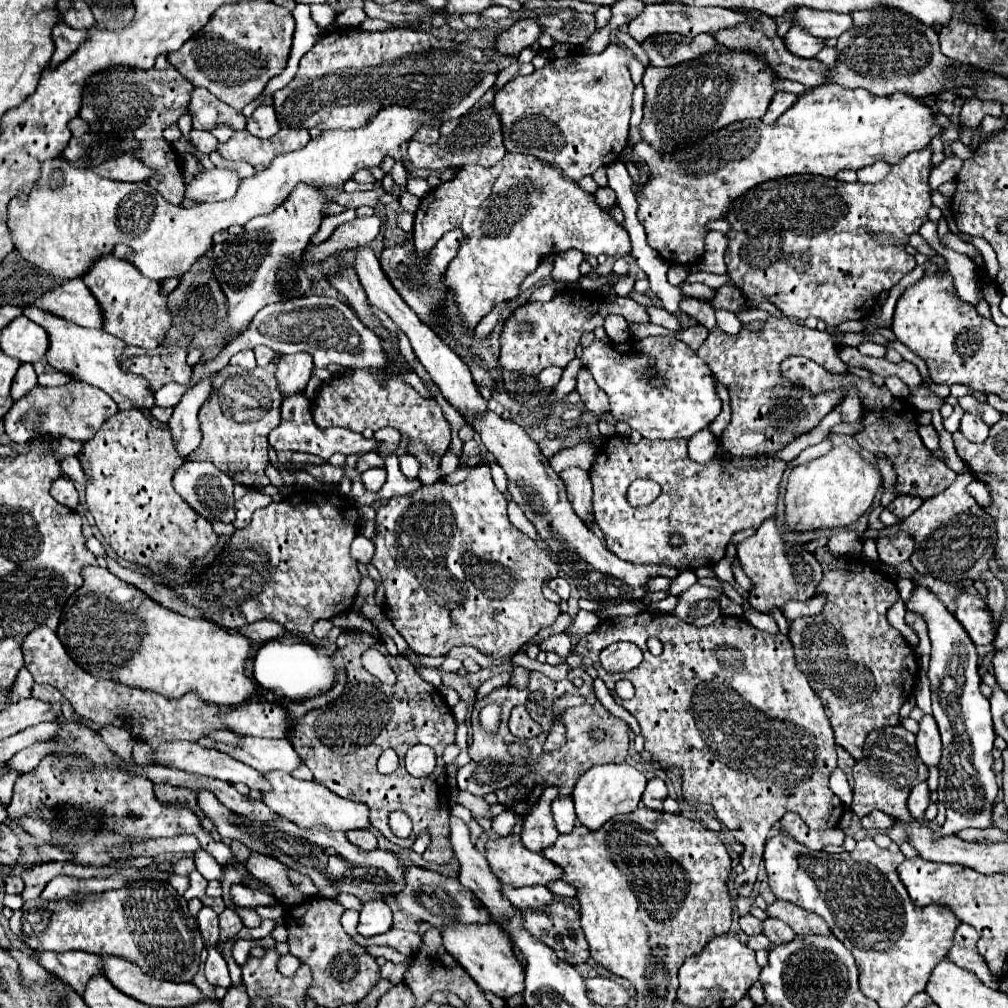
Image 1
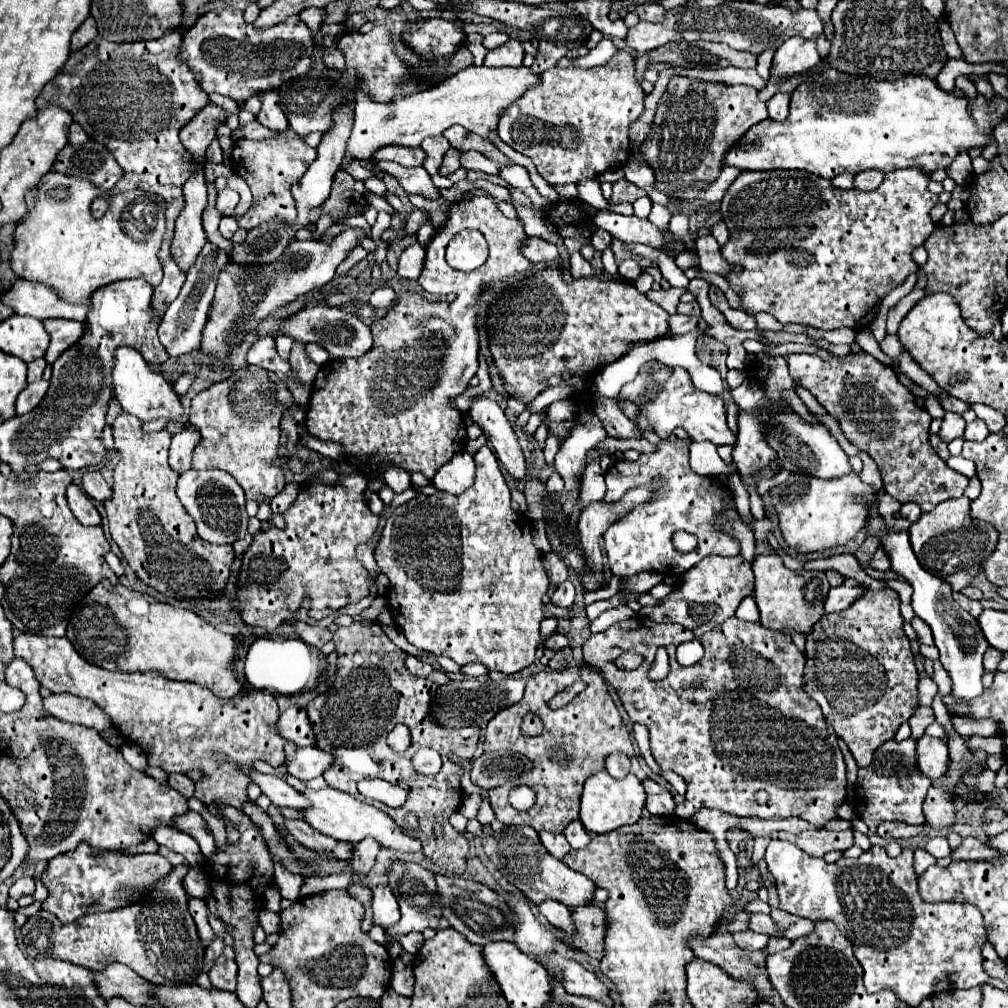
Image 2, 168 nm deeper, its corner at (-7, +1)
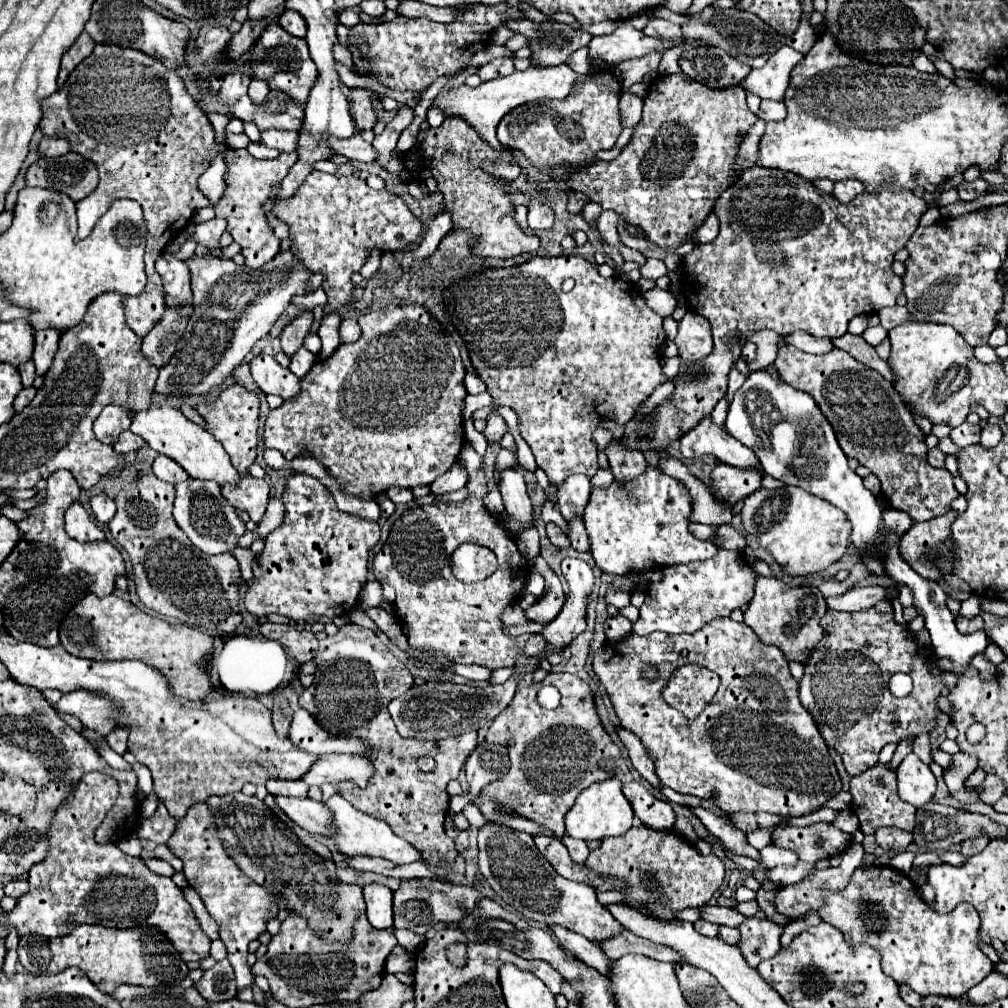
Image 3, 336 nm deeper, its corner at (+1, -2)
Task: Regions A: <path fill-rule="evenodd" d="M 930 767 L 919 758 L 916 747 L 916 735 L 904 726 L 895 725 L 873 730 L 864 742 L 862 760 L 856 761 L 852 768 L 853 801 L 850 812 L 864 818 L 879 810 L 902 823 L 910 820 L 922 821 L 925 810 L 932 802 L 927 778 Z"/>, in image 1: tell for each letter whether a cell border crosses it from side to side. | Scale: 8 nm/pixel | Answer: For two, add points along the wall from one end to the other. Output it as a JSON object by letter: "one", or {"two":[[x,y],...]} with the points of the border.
{"A":{"two":[[925,781],[920,782],[910,792],[906,802],[908,812],[914,819]]}}

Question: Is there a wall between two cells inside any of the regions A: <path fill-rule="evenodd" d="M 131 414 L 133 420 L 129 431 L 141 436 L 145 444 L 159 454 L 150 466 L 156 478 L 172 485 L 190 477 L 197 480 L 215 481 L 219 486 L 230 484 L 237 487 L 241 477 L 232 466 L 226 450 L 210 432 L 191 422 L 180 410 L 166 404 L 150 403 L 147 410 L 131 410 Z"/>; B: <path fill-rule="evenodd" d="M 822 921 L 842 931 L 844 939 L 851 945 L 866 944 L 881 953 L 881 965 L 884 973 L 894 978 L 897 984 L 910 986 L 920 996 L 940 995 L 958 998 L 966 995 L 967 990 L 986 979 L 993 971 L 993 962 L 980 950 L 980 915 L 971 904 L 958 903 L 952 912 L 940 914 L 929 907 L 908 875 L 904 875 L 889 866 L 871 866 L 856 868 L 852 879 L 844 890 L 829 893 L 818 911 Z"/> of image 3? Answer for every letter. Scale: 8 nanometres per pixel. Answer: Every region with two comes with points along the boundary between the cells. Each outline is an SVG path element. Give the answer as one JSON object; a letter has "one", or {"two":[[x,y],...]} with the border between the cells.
{"A":{"two":[[159,455],[167,455],[173,459],[189,476]]},"B":"one"}

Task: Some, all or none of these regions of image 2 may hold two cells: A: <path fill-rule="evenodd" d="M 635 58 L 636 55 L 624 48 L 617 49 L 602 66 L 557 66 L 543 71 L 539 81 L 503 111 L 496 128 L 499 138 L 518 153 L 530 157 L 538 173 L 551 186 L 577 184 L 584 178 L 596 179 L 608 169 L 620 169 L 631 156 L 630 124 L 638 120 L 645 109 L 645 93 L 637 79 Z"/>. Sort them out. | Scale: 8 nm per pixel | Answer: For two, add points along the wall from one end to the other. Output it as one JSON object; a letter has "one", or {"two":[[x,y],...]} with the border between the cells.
{"A":"one"}

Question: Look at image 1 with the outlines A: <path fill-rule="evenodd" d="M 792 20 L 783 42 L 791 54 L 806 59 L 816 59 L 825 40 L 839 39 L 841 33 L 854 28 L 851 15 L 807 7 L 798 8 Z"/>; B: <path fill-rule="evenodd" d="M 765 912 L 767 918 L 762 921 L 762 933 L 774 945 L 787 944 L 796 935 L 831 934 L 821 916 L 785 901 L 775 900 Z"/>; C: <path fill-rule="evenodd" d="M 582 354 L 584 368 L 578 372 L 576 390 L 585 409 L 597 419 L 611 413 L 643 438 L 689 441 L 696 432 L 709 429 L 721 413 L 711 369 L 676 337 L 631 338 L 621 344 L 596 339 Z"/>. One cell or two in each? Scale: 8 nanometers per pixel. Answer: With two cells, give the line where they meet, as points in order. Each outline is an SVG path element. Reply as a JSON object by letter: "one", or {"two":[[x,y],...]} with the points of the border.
{"A":{"two":[[792,25],[798,24],[812,35],[824,40]]},"B":{"two":[[767,917],[780,919],[792,929],[795,935]]},"C":{"two":[[584,366],[592,375],[596,385],[607,397],[610,412]]}}

